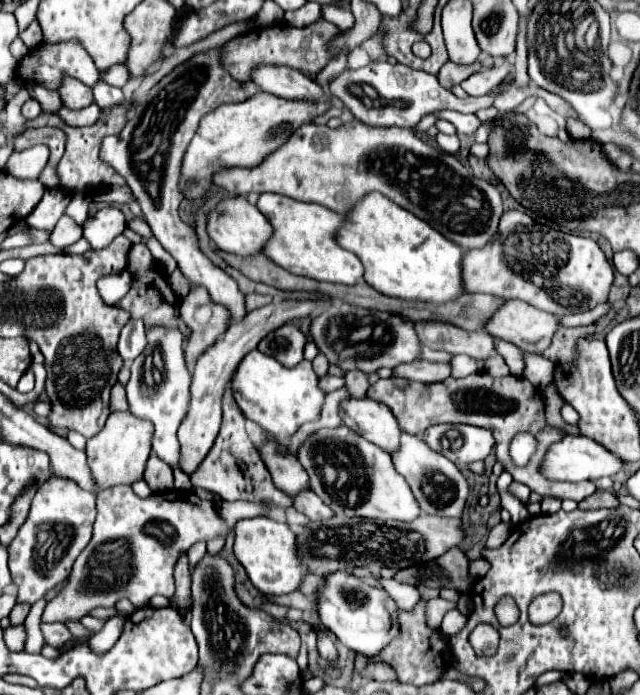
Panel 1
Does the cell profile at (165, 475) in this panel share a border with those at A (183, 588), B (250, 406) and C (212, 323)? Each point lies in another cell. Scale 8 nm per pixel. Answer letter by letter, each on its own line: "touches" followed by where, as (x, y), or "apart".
A: apart
B: apart
C: apart

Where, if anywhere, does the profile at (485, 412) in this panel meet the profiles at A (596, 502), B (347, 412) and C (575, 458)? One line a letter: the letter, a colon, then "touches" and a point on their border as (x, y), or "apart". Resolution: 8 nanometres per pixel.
A: touches (588, 496)
B: touches (389, 410)
C: touches (555, 479)

